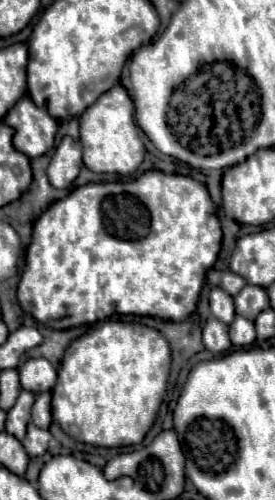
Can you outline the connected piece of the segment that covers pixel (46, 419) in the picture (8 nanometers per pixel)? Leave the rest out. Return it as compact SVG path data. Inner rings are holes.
M41 393L35 397L35 405L33 405L33 423L37 427L45 427L49 429L51 425L51 393Z

